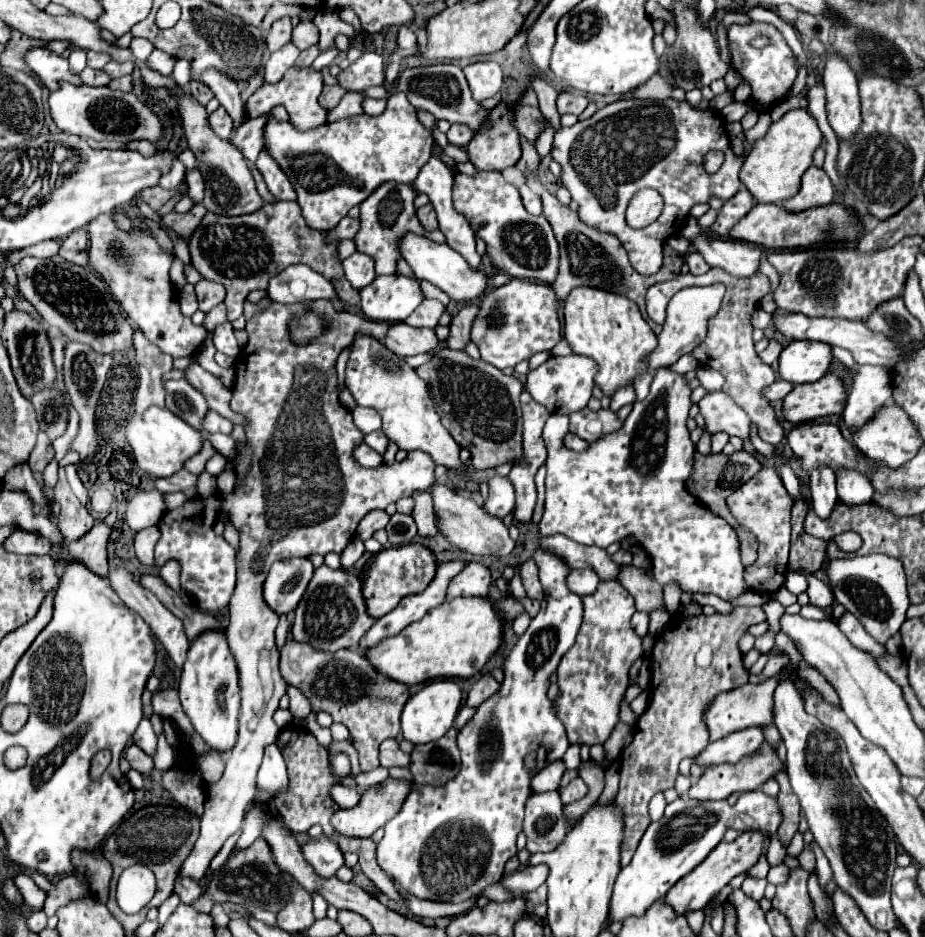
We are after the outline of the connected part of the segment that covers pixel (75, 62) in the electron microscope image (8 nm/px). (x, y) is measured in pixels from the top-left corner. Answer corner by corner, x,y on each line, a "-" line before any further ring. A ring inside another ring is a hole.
74,48
70,58
68,58
68,62
70,62
70,70
80,74
86,68
86,52
82,52
82,48
78,48
78,50

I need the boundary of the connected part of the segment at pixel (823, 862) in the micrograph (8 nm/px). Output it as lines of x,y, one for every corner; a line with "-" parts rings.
812,842
810,844
810,848
812,848
812,852
816,854
816,870
818,870
818,878
820,878
820,886
824,888
830,880
832,880
832,872
830,872
830,864
828,864
828,860
826,860
826,856
824,856
824,852
822,850
818,850
818,846
816,846
816,842

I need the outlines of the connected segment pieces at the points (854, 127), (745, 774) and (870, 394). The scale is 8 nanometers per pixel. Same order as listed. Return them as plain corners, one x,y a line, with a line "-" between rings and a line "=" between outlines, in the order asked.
830,54
824,64
822,84
826,88
826,108
832,130
840,140
852,138
862,124
856,72
842,56
=
764,742
758,752
744,756
736,764
712,764
710,768
704,768
698,782
692,784
688,796
694,800
726,800
734,792
750,792
750,790
760,788
778,770
782,770
782,762
780,762
778,754
768,746
768,742
=
860,366
850,386
848,404
842,412
846,428
850,432
852,428
860,428
862,420
868,420
876,406
882,406
888,398
892,398
890,368

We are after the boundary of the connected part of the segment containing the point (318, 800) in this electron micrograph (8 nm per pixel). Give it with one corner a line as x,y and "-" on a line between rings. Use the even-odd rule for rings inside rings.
286,726
280,730
280,736
276,740
276,746
280,748
286,766
288,766
288,790
278,792
274,798
276,810
282,814
286,828
300,834
306,832
312,824
320,824
324,828
326,836
334,836
330,826
330,816
340,808
328,794
330,786
336,784
336,778
328,772
328,752
324,746
318,744
318,740
302,726
-
296,732
302,732
296,736
-
298,796
298,798
296,798

